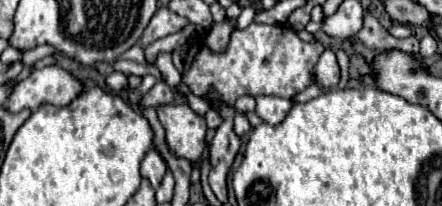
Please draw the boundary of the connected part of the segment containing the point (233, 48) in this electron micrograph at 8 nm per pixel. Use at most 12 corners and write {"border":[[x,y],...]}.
{"border":[[290,26],[234,28],[182,74],[194,96],[294,98],[324,52]]}

